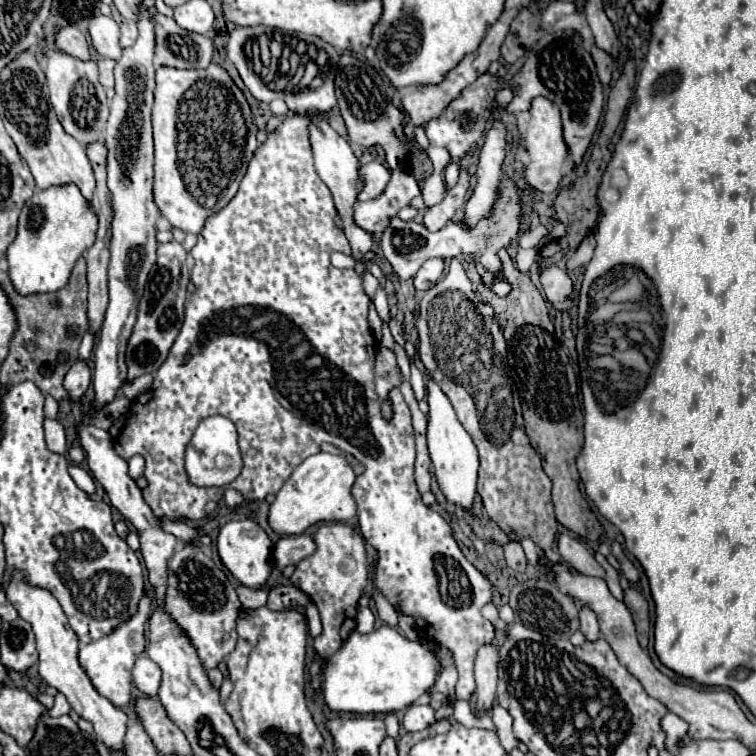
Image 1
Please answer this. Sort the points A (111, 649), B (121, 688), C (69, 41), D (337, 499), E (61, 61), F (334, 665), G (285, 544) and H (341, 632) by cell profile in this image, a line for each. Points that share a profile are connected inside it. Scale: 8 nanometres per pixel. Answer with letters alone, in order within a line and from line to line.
A B
C
D
E
F
G
H

